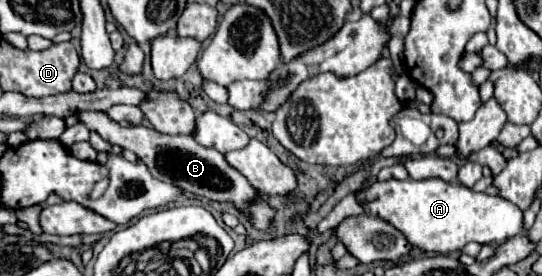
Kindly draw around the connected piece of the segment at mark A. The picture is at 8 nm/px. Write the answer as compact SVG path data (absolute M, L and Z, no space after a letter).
M442 179L376 181L368 191L358 193L358 199L364 199L364 207L372 215L392 223L414 247L428 253L460 251L472 241L480 245L502 245L524 233L522 211L512 201L476 193L460 183L446 183Z

